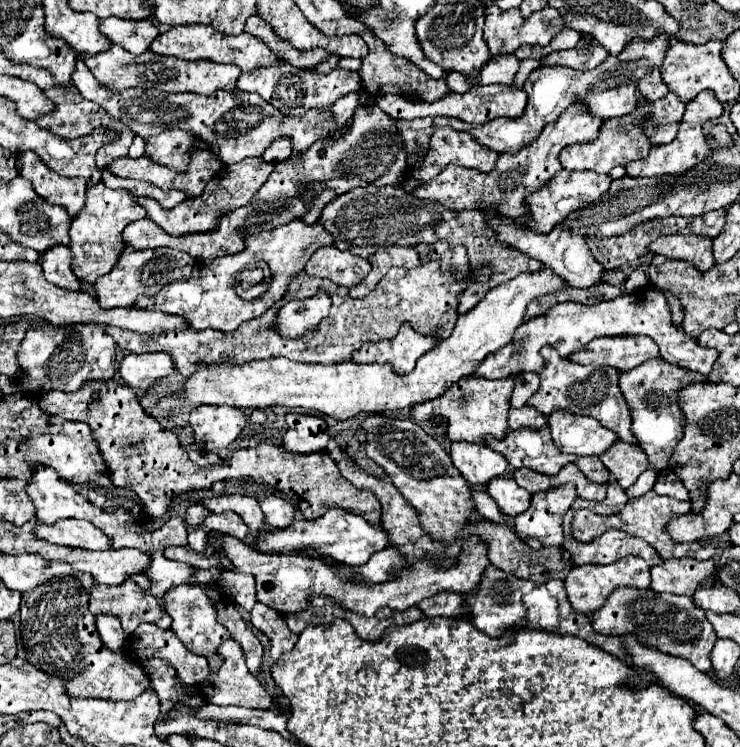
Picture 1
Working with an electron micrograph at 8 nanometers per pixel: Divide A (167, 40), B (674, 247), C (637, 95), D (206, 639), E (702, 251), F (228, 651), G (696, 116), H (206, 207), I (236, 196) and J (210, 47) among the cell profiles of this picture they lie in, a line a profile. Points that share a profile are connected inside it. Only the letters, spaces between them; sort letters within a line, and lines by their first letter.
A J
B E
C
D
F
G
H I

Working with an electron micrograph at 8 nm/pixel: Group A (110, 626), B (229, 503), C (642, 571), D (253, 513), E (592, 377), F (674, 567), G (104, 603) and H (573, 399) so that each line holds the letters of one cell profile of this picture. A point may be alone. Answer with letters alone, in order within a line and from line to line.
A
B D
C
E H
F
G

